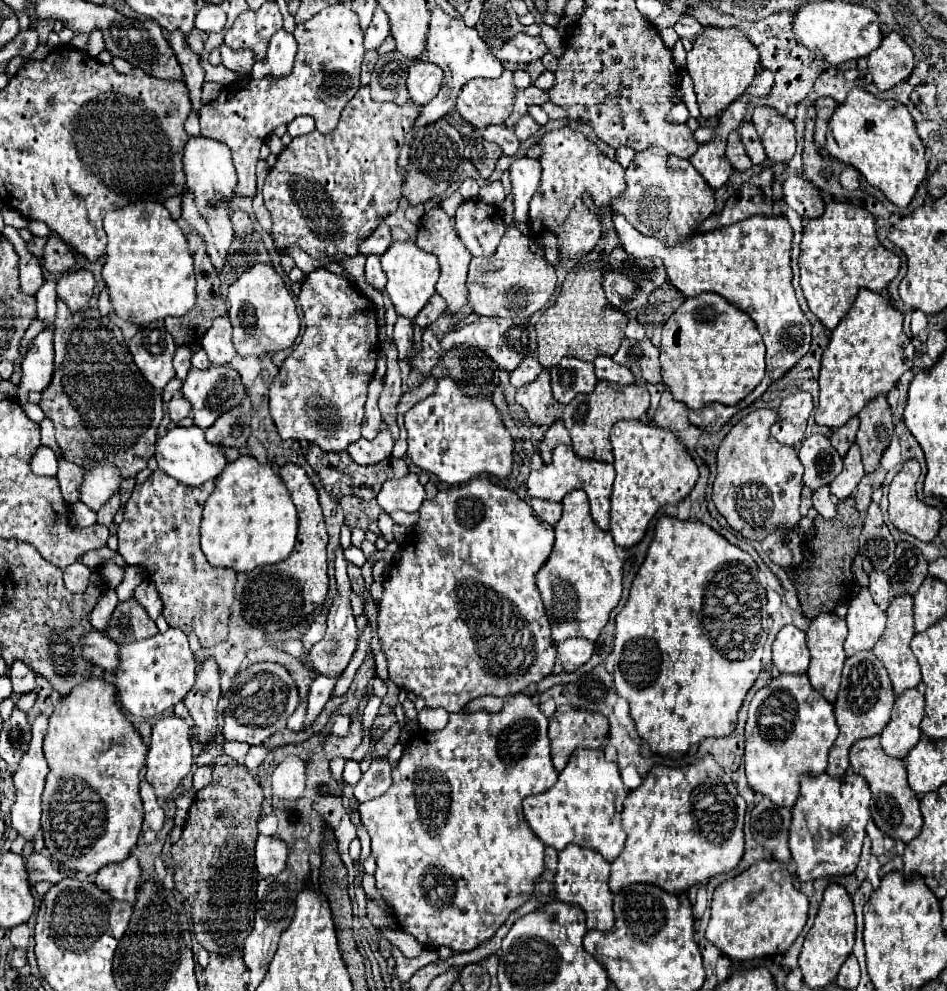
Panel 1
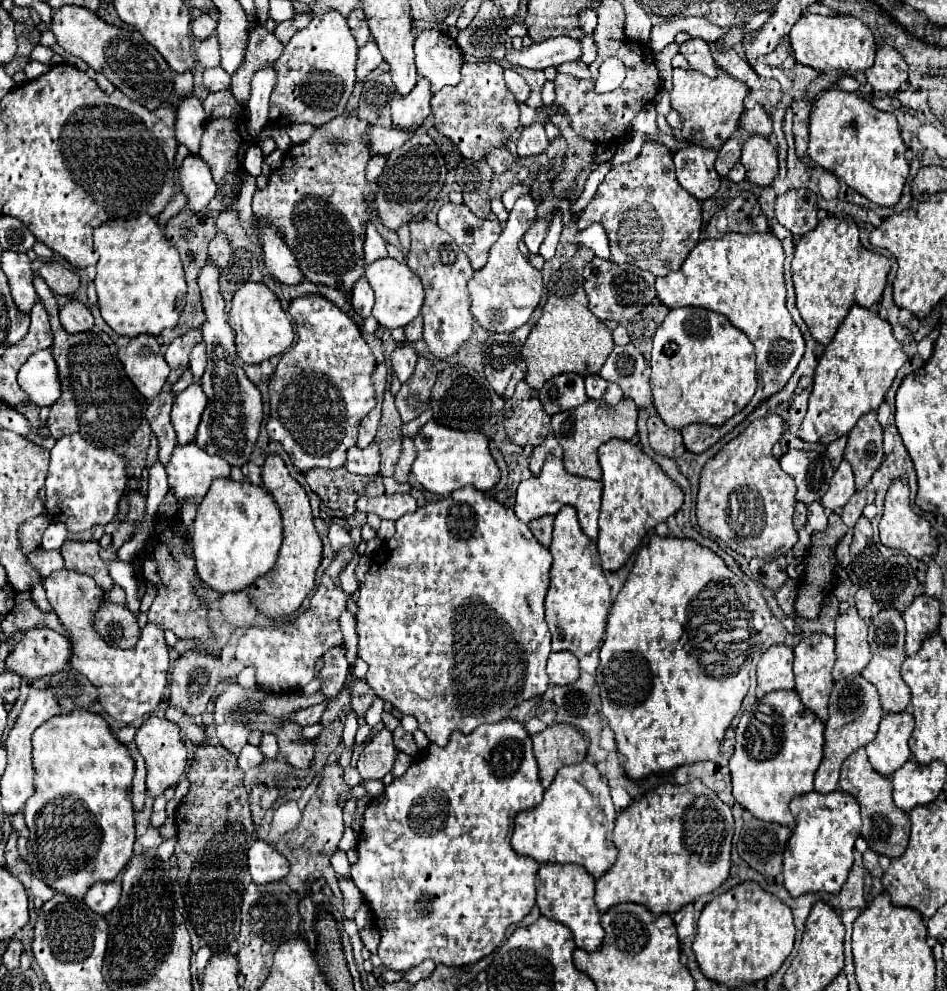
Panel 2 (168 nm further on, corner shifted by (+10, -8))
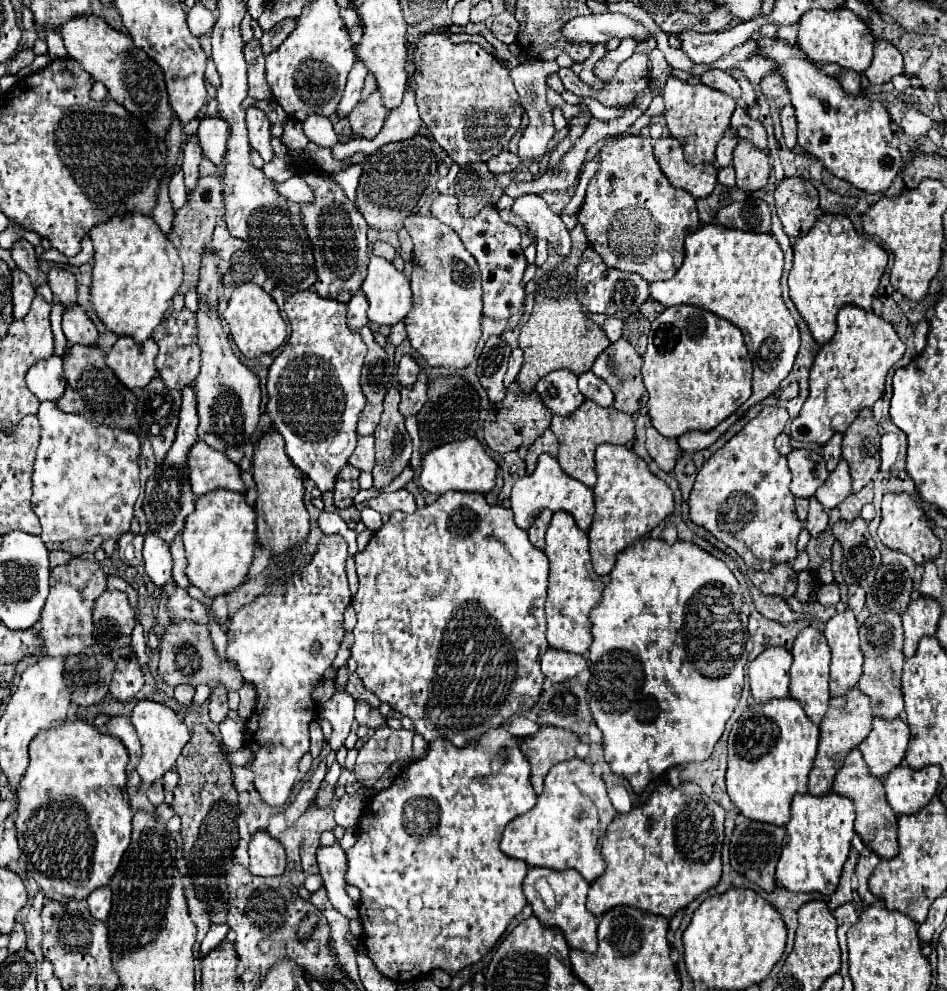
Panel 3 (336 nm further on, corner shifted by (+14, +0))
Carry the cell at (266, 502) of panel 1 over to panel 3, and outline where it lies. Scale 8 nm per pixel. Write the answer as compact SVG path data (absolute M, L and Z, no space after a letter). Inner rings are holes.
M214 489L212 493L206 493L196 501L194 513L186 517L182 539L188 559L186 575L190 583L202 589L206 597L230 593L244 583L254 559L256 511L246 503L244 493Z

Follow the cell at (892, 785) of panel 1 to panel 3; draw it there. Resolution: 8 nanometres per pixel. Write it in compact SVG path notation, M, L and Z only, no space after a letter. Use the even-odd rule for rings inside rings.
M852 749L836 773L834 779L834 793L850 797L856 803L856 833L862 837L866 847L870 847L882 859L892 859L898 853L898 815L892 811L884 797L884 783L878 777L872 777L868 771L860 749Z

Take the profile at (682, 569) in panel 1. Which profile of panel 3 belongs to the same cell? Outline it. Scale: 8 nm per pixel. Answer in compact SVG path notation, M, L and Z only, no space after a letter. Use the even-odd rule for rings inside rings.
M644 537L638 543L626 547L610 573L610 583L606 585L602 593L602 601L598 607L592 609L592 645L590 645L590 685L588 685L588 701L594 715L596 725L604 733L604 753L610 769L616 775L622 775L630 781L632 789L636 793L642 793L642 789L650 783L650 779L658 777L666 769L674 765L684 765L692 761L704 761L710 757L716 741L724 733L724 725L730 719L740 695L742 695L742 683L744 683L744 665L748 665L748 649L746 641L752 639L748 633L748 621L752 621L752 611L742 611L744 599L738 587L738 581L734 573L716 557L700 549L698 545L690 541L676 541L674 545L668 545L664 539L652 539Z

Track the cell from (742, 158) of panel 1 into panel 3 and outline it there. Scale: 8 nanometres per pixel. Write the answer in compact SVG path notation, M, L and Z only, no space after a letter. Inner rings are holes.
M728 129L728 133L720 139L716 147L716 167L726 167L732 163L732 151L738 143L738 133L734 129Z

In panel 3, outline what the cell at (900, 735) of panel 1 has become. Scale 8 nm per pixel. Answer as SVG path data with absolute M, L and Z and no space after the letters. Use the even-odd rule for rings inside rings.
M876 717L870 735L858 745L858 749L862 751L870 773L874 777L882 777L902 763L908 739L908 725L900 717L892 721L882 721L882 717Z

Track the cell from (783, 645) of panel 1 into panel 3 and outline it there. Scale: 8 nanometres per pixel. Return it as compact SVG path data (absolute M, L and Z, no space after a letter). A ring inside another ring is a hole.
M764 649L748 667L750 689L754 701L768 701L774 697L788 697L792 655L788 649Z

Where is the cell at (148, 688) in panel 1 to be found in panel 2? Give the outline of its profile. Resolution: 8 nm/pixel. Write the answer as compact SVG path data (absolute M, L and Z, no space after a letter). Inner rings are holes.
M60 569L44 579L44 589L52 611L68 631L66 637L72 645L70 667L86 675L94 683L94 687L98 689L98 703L112 719L126 725L144 721L154 711L168 687L170 661L164 631L156 623L148 623L132 649L114 649L104 643L104 639L94 629L94 615L104 601L104 591L90 575Z

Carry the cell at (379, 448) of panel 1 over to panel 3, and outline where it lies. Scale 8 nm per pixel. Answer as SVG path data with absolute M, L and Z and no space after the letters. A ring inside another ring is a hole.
M372 435L358 437L358 445L354 453L350 455L348 463L360 471L372 471L372 465L374 465L374 437Z

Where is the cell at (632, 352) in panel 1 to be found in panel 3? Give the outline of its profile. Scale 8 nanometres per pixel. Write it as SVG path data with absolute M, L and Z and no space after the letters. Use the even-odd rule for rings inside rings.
M618 339L616 343L612 343L594 361L592 371L612 387L616 395L614 407L624 413L634 415L648 401L648 391L642 383L640 367L642 355L638 355L626 339Z

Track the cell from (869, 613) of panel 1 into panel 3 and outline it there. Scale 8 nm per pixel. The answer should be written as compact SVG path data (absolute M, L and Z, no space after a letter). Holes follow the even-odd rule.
M852 609L836 613L824 629L826 641L832 651L830 665L830 695L842 695L856 687L862 675L864 653L858 643L858 621Z

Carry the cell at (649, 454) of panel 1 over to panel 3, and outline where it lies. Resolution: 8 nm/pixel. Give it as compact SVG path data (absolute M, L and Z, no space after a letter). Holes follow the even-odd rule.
M612 443L600 445L596 449L596 475L598 475L598 483L594 485L596 513L588 537L594 571L598 575L606 575L612 571L616 555L620 551L624 551L642 535L650 533L660 521L664 521L674 511L674 495L672 489L648 469L646 461L640 459L626 445Z

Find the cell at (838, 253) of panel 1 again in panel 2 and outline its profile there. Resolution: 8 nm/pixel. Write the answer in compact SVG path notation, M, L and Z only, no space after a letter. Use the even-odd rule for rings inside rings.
M850 216L824 217L814 231L800 239L792 259L796 307L812 337L822 345L828 345L852 305L870 309L874 303L878 303L886 287L888 271L890 259L862 247L858 227Z

